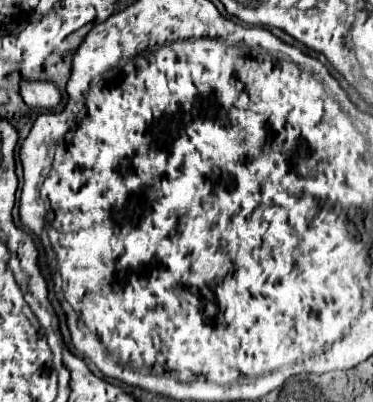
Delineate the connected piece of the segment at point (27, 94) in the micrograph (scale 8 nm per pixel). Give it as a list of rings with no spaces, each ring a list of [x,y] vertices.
[[[21,82],[19,94],[29,108],[55,108],[61,100],[57,86],[51,82]]]

